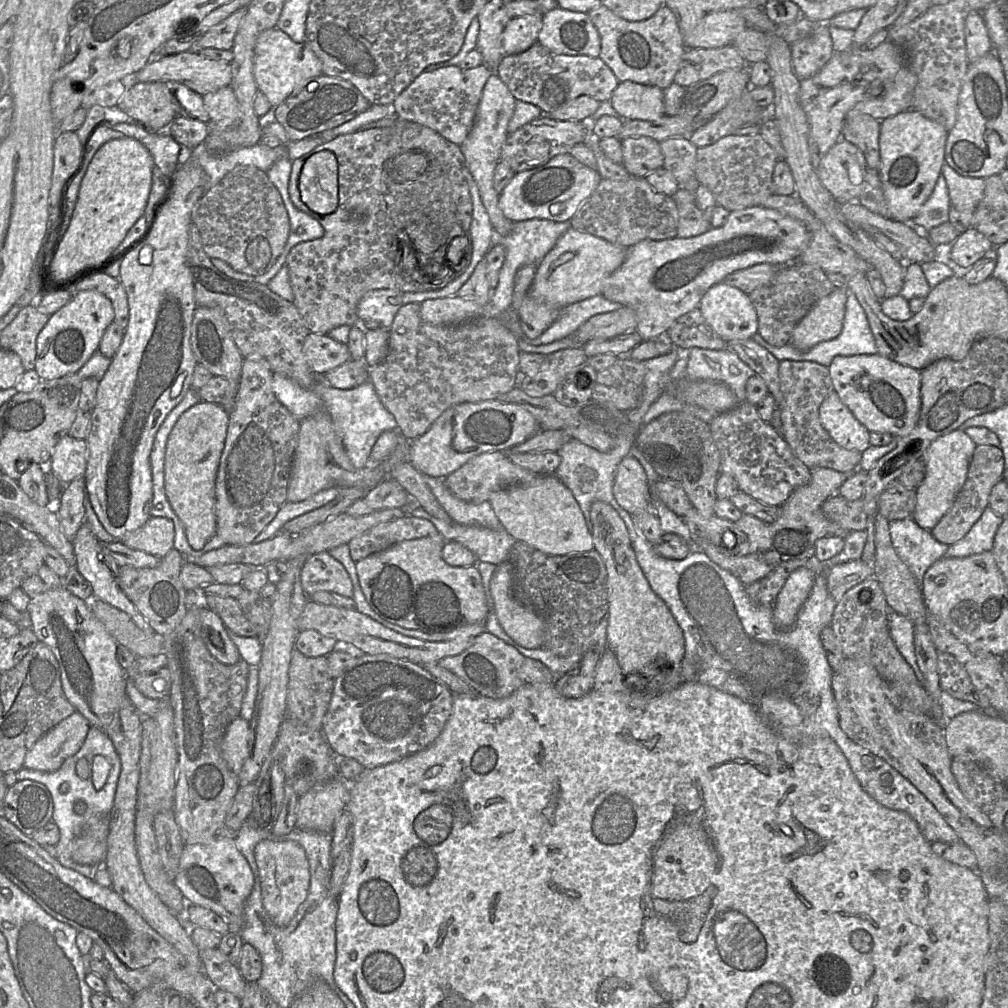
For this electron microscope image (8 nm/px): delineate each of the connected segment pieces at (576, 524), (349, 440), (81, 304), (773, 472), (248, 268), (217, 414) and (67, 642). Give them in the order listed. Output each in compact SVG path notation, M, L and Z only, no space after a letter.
M554 474L537 476L529 483L493 492L488 502L501 526L516 542L523 542L545 555L562 556L594 548L578 503Z
M273 374L272 390L278 401L299 421L313 415L320 409L327 411L353 465L352 471L362 469L366 466L372 447L379 435L384 431L397 429L396 420L383 406L370 381L344 390L328 385L324 375L318 376L320 378L315 386L305 389L282 374Z
M95 290L76 293L65 306L52 314L36 340L34 370L41 380L52 380L77 373L98 351L102 336L114 321L111 301Z
M743 402L716 415L709 423L714 443L720 453L720 471L737 482L739 490L770 506L781 506L793 491L811 479L810 470L769 423L764 422L756 405Z
M250 165L235 167L209 188L195 206L192 222L199 230L204 251L210 259L219 258L235 271L254 277L265 274L272 267L282 253L290 231L288 213L279 191L266 172Z
M201 400L178 418L166 444L165 494L194 550L202 549L216 533L215 480L227 434L228 413L222 406Z
M63 586L30 599L27 612L32 631L39 642L49 646L58 661L67 699L91 726L105 731L127 695L127 676L116 656L117 642L93 614L90 601L74 596Z

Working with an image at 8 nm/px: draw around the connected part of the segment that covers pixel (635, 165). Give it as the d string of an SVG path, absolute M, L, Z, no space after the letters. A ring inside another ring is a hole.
M630 137L621 140L623 151L622 165L635 177L646 177L662 168L664 163L660 142L649 137Z

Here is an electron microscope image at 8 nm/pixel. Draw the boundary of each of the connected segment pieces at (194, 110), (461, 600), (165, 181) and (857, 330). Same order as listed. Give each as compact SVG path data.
M167 81L165 84L174 99L175 110L178 115L197 119L204 123L210 122L201 95L180 82Z
M441 535L403 541L356 562L359 584L372 610L387 622L426 634L447 633L466 625L485 624L491 604L480 573L476 565L453 567L445 563L442 559L445 542Z
M114 116L111 121L115 121L116 124L109 124L103 122L99 124L93 132L93 135L88 143L85 160L82 168L75 180L83 180L88 166L93 159L98 149L106 142L112 139L118 139L123 137L130 137L140 141L151 153L154 160L154 167L152 171L152 185L149 194L148 202L145 208L144 215L141 216L131 229L126 234L124 240L115 250L122 249L128 246L136 237L138 237L146 228L152 228L155 221L157 212L162 204L165 202L168 196L168 192L171 185L171 177L181 164L181 158L183 156L183 148L181 145L166 131L164 132L153 132L139 123L136 122L120 122L118 123L118 117Z
M848 290L848 293L847 293L845 314L843 319L843 328L841 333L834 339L822 341L807 351L800 351L790 343L788 343L783 347L772 346L766 340L764 340L763 337L758 332L755 333L752 338L755 342L763 346L768 352L770 352L780 362L783 360L809 361L809 362L816 362L823 366L829 367L833 358L836 356L877 354L875 339L870 329L866 313L862 308L862 306L860 305L856 295L850 290Z

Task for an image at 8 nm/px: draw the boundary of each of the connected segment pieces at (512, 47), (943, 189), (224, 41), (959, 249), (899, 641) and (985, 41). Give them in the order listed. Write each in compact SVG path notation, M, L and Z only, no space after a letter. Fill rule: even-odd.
M532 14L509 20L501 35L505 55L521 53L537 42L543 26L542 17Z
M941 173L938 177L938 180L936 182L933 192L929 196L929 198L926 200L926 202L923 204L919 212L912 218L912 220L910 220L909 222L903 222L903 223L911 224L912 228L920 236L926 236L927 232L930 229L949 221L950 206L951 206L951 202L949 198L947 183L946 183L945 177Z
M239 9L228 16L196 41L193 44L191 51L199 52L204 48L231 50L234 44L235 35L245 15L246 9Z
M970 227L949 246L949 254L956 264L968 268L994 247L994 244L986 236Z
M890 610L888 615L888 628L890 636L899 653L903 656L905 661L911 666L917 679L923 685L923 674L920 671L916 661L913 643L913 623L905 616Z
M972 11L965 20L965 42L968 61L973 63L992 51L988 31L980 11Z

